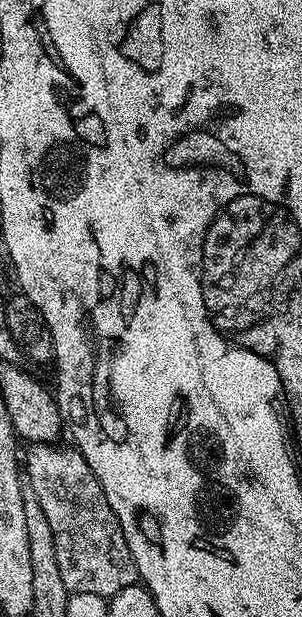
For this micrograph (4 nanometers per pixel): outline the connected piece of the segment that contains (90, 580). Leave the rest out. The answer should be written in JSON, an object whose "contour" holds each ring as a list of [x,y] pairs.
{"contour":[[[39,442],[30,445],[28,447],[29,451],[26,454],[24,451],[23,454],[23,474],[31,484],[31,488],[35,488],[35,496],[39,496],[39,505],[43,508],[43,513],[47,515],[47,524],[51,524],[51,536],[55,536],[55,560],[59,563],[59,576],[63,576],[63,584],[67,587],[69,593],[95,592],[95,596],[103,596],[108,600],[114,594],[123,592],[123,588],[134,585],[138,581],[135,560],[131,556],[131,548],[127,548],[127,540],[123,536],[123,528],[119,524],[119,520],[115,516],[111,504],[107,502],[107,496],[103,494],[103,488],[99,484],[95,472],[91,472],[91,468],[87,468],[87,460],[83,460],[83,456],[77,449],[70,448],[68,445],[66,445],[67,447],[61,445],[50,444],[48,442]]]}

